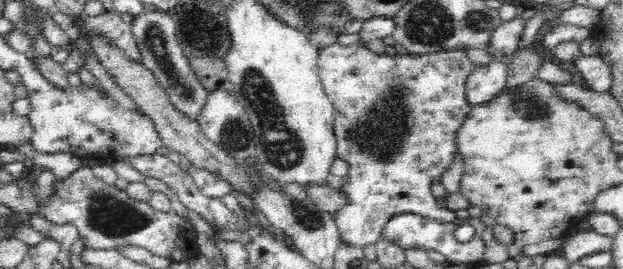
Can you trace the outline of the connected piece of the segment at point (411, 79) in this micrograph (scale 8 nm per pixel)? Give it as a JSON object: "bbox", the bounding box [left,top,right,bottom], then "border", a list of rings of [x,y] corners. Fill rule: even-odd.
{"bbox":[317,43,474,248],"border":[[[332,43],[320,48],[317,58],[319,77],[321,78],[322,86],[331,100],[334,109],[333,129],[337,142],[336,156],[338,160],[344,160],[348,166],[348,174],[342,176],[342,186],[339,191],[344,195],[345,205],[339,208],[333,215],[336,225],[339,229],[340,242],[346,242],[359,248],[365,248],[368,245],[373,245],[376,240],[380,240],[383,234],[383,229],[388,221],[395,215],[402,213],[414,213],[419,216],[431,219],[432,221],[447,224],[454,221],[454,214],[450,212],[448,207],[442,207],[438,198],[432,195],[432,182],[440,182],[444,178],[444,172],[448,172],[448,168],[452,168],[454,158],[458,154],[458,132],[460,126],[464,124],[464,120],[470,115],[473,107],[468,103],[467,97],[467,80],[470,73],[474,70],[474,64],[470,58],[462,50],[440,51],[428,54],[394,54],[389,56],[384,53],[372,52],[364,43],[352,43],[348,46]]]}

